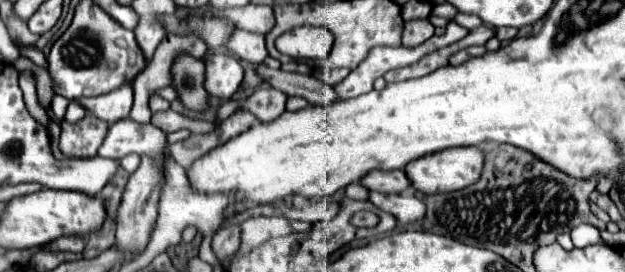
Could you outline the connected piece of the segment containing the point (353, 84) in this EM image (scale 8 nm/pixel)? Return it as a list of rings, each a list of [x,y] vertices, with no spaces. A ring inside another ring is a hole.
[[[450,22],[444,36],[432,36],[430,40],[426,40],[424,44],[420,44],[420,46],[416,46],[416,48],[404,48],[404,46],[396,46],[396,48],[392,48],[392,46],[376,46],[376,48],[372,48],[372,50],[368,52],[368,56],[358,64],[356,70],[352,70],[340,84],[334,86],[334,90],[338,90],[338,96],[342,96],[342,100],[346,100],[346,98],[356,98],[356,96],[360,96],[360,94],[366,94],[366,92],[372,90],[374,80],[380,78],[380,76],[384,76],[388,70],[410,66],[410,64],[418,62],[422,56],[426,56],[426,54],[430,54],[430,52],[434,52],[434,50],[440,50],[440,48],[444,48],[444,46],[450,46],[450,44],[458,42],[458,40],[464,38],[466,34],[468,34],[466,28],[458,26],[456,22]]]

